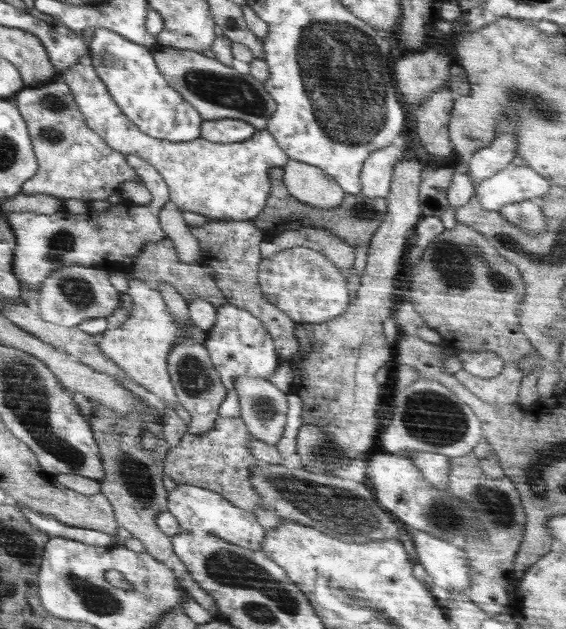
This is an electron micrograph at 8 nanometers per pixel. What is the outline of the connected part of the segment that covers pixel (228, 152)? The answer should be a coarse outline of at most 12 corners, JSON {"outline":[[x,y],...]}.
{"outline":[[88,54],[62,72],[87,124],[143,158],[169,201],[207,219],[259,217],[289,155],[266,129],[170,142],[122,114]]}

